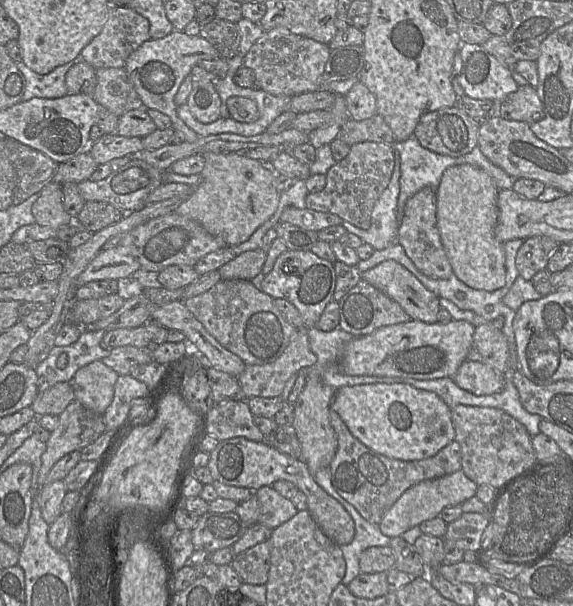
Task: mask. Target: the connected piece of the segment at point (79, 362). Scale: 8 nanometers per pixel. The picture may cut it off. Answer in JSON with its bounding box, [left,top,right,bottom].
[35,328,109,384]

